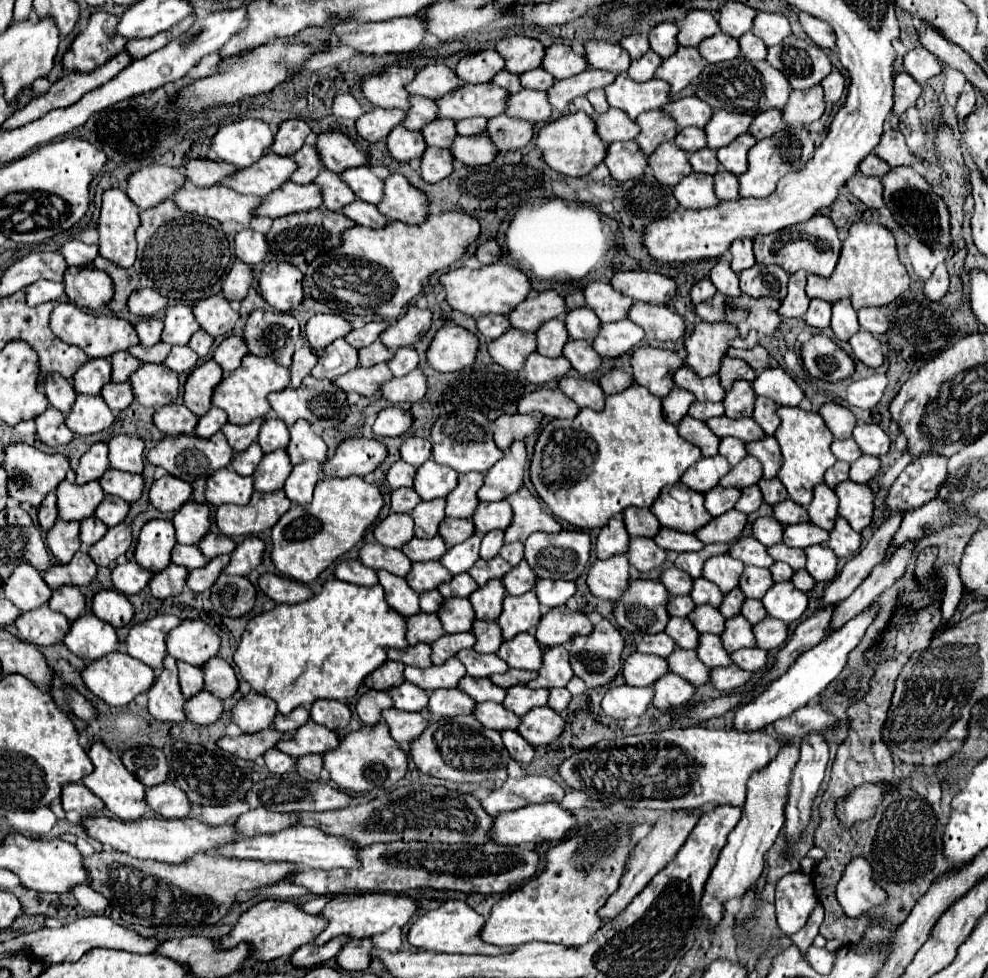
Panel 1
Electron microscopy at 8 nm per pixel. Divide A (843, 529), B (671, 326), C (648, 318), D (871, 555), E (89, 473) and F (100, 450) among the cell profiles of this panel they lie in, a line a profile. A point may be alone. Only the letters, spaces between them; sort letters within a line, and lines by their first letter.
A
B C
D
E F

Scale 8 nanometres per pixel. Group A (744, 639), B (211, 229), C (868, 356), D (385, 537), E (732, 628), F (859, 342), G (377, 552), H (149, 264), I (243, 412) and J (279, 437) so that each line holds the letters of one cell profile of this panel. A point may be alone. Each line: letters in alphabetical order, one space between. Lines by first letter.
A E
B H
C F
D
G
I
J

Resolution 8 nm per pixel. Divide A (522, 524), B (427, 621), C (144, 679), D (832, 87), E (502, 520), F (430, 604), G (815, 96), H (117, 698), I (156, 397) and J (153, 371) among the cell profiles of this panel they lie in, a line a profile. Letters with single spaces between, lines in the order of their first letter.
A
B
C H
D
E
F
G
I J

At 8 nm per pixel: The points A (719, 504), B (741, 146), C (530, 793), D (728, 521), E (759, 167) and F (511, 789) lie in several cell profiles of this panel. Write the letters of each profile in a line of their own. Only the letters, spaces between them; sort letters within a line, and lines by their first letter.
A
B
C F
D
E

